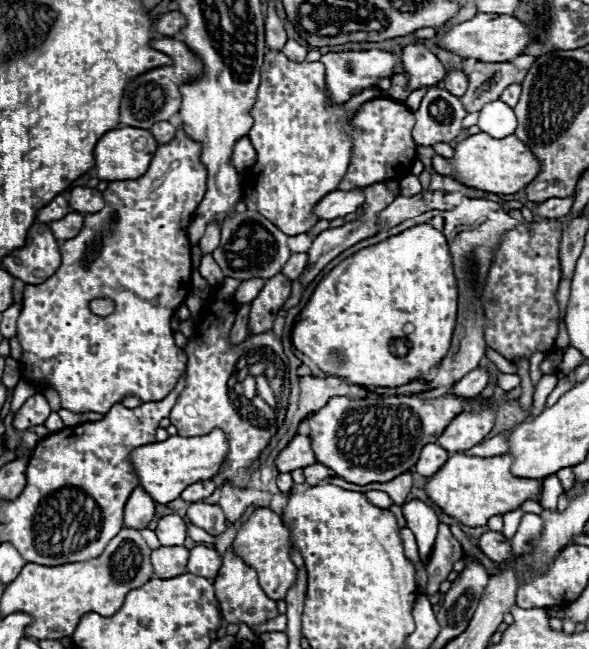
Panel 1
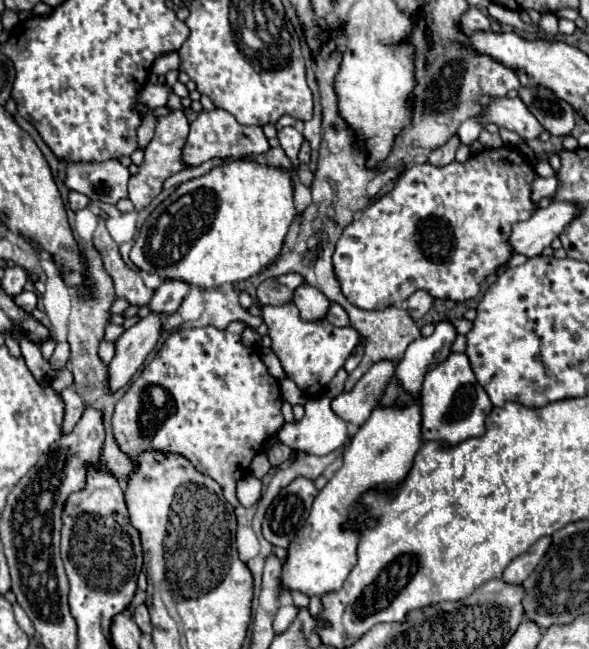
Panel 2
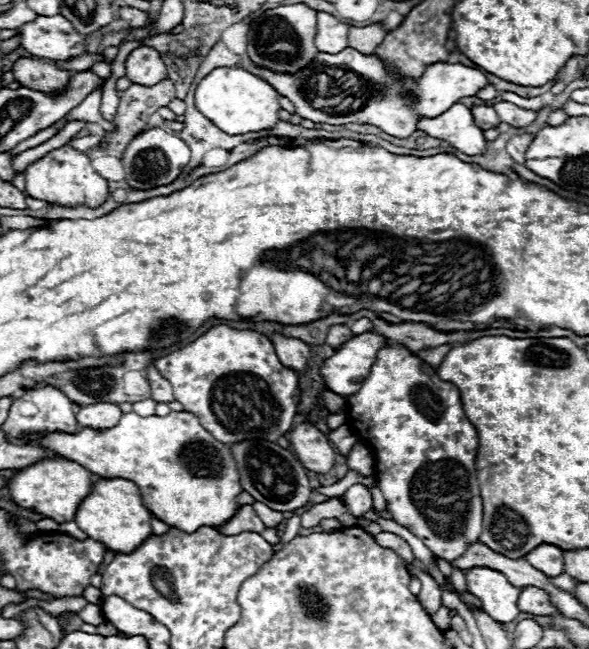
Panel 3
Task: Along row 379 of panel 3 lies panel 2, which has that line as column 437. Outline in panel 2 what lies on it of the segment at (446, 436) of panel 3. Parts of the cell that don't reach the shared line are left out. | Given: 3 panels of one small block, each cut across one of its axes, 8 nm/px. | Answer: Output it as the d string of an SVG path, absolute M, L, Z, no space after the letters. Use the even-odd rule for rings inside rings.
M450 354L446 362L432 368L422 384L420 392L422 404L422 438L440 440L448 446L460 444L466 438L484 434L484 420L492 410L492 402L486 390L478 384L470 360L466 354Z

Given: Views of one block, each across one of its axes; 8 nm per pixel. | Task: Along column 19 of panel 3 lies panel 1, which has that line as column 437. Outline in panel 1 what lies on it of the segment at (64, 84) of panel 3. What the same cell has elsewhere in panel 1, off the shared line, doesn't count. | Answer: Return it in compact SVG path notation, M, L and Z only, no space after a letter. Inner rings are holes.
M412 42L404 46L402 64L404 64L404 70L410 74L408 84L412 90L418 90L422 86L434 86L446 74L440 60L422 42Z

